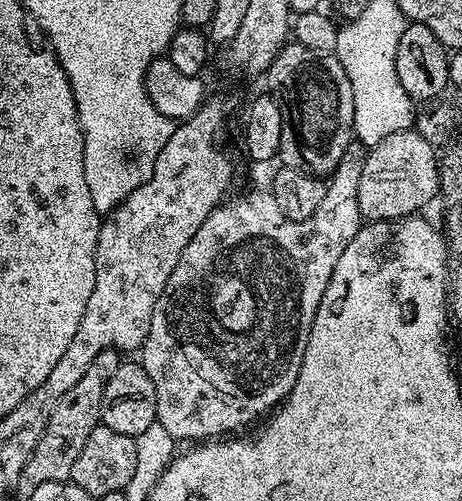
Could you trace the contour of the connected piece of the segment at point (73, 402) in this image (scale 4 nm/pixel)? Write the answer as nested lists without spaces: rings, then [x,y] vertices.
[[[115,349],[98,353],[98,357],[90,361],[90,366],[87,367],[86,373],[82,373],[80,380],[68,392],[62,393],[58,405],[54,405],[54,413],[50,413],[50,421],[46,421],[46,429],[38,445],[26,461],[23,473],[25,480],[32,479],[33,484],[71,480],[74,461],[78,453],[82,453],[86,437],[90,437],[90,433],[94,433],[94,429],[101,426],[102,393],[106,393],[106,381],[114,377],[120,362],[121,352]]]

